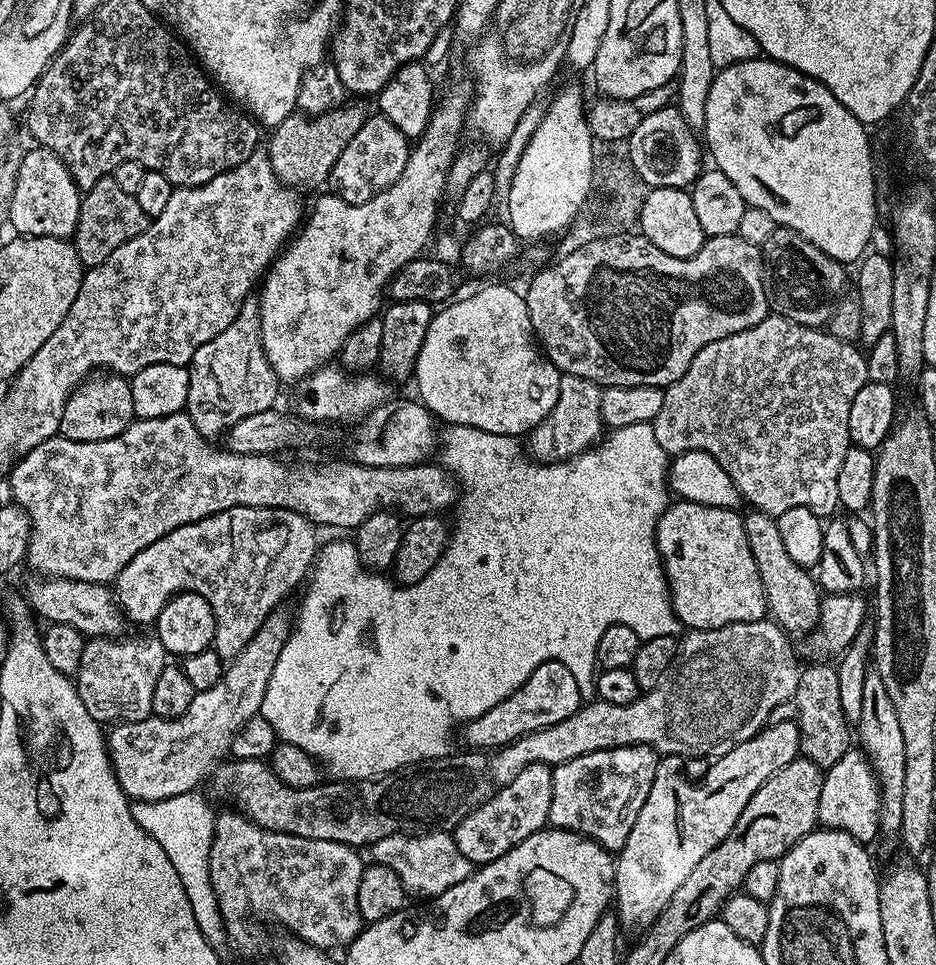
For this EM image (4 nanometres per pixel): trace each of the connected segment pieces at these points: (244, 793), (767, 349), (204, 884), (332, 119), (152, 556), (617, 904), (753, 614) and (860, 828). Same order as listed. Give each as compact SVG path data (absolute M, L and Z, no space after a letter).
M459 750L453 751L446 756L440 756L436 760L422 760L418 764L408 764L404 768L399 768L397 772L385 772L382 776L373 776L371 780L338 780L333 779L332 784L321 782L310 786L309 788L295 788L288 786L286 782L282 782L272 772L271 763L264 760L238 760L235 758L225 759L223 762L216 765L210 773L210 785L220 796L229 796L233 800L235 807L243 812L248 819L253 820L255 824L270 830L271 832L281 832L282 834L294 834L298 838L318 838L319 840L329 840L330 842L342 842L348 844L351 848L357 850L363 849L365 846L371 846L374 842L378 842L378 838L390 838L390 834L415 834L418 832L434 831L447 832L454 830L461 824L466 817L472 813L479 804L485 804L491 798L494 791L494 781L490 771L490 760L483 751L480 750Z
M769 314L758 326L750 326L750 330L738 330L738 334L730 334L730 338L718 338L718 342L710 342L710 346L702 346L698 354L694 354L694 362L690 362L690 370L664 389L662 410L658 410L651 426L658 437L658 446L668 452L669 457L682 455L686 451L705 451L718 460L722 469L730 474L743 499L755 511L764 512L767 516L781 516L786 510L808 508L815 516L828 518L837 511L838 469L842 466L842 458L846 458L846 450L850 447L850 406L858 395L858 390L869 383L868 362L865 353L855 343L847 344L834 338L827 330L808 328L804 324L794 322L785 316Z
M195 791L168 799L135 800L131 803L131 816L156 844L162 846L165 859L178 871L180 885L185 889L208 888L208 892L214 892L210 882L209 854L216 814L200 795Z
M345 102L338 108L331 108L321 116L303 114L287 116L281 124L271 129L272 138L266 145L274 174L283 184L297 190L312 188L323 180L325 183L331 177L334 162L342 158L342 150L346 150L350 138L354 138L354 134L362 130L369 115L370 109L366 105Z
M250 506L222 510L198 522L178 526L178 530L170 530L166 538L158 538L158 542L150 542L146 550L134 554L134 558L122 566L115 578L116 602L129 621L152 626L155 625L162 606L166 606L166 602L170 602L170 598L179 592L193 592L206 598L216 619L214 647L225 662L230 662L258 634L269 614L277 611L281 607L280 603L300 583L300 587L305 583L318 551L315 531L317 529L312 521L294 510Z
M792 718L779 720L769 723L754 738L734 746L734 750L715 757L701 784L691 784L680 773L681 757L661 759L654 774L654 786L650 786L650 795L634 822L634 830L630 830L630 838L626 838L614 860L614 911L621 929L649 928L654 918L666 910L666 902L674 898L694 866L734 830L738 814L746 810L746 802L754 798L758 786L774 770L782 770L786 762L801 755L800 725Z
M683 499L669 503L656 527L656 548L660 552L660 561L664 563L664 573L668 576L672 609L685 629L714 630L734 622L765 619L768 612L766 594L762 590L762 578L758 578L758 566L754 566L754 554L750 554L750 542L746 542L744 518L739 511Z
M849 747L848 752L842 754L838 762L834 762L834 766L826 769L822 782L822 795L818 798L818 821L823 827L850 834L859 844L865 846L871 845L871 840L880 836L880 783L876 781L876 774L868 763L868 757L859 747Z

